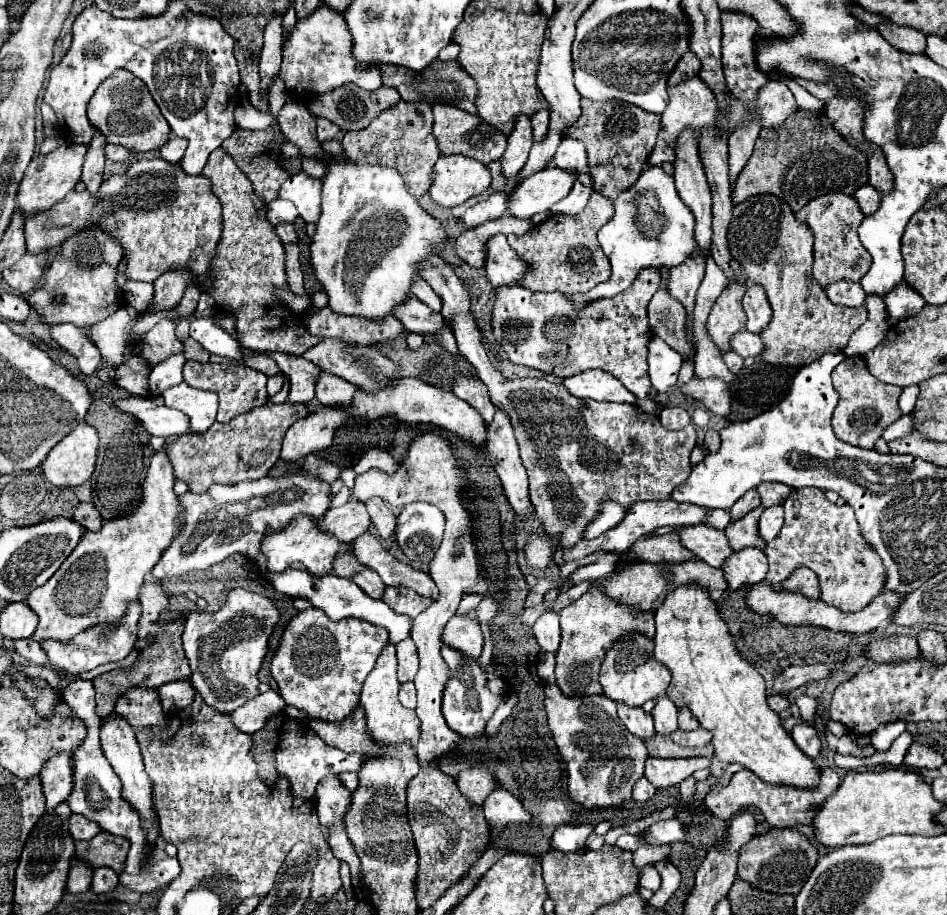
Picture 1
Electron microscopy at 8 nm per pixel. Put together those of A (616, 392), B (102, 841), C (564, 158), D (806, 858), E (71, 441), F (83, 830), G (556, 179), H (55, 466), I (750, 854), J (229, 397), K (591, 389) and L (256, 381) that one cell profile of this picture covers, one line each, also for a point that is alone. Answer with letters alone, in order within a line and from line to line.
A K
B
C
D I
E H
F
G
J L

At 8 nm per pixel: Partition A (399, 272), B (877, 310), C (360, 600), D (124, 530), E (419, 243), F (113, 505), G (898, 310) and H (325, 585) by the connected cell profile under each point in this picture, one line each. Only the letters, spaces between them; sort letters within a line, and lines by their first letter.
A E
B
C H
D
F
G

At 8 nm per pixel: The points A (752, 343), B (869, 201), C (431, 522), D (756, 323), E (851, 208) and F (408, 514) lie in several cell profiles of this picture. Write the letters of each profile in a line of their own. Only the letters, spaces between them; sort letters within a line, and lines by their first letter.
A
B
C F
D
E

